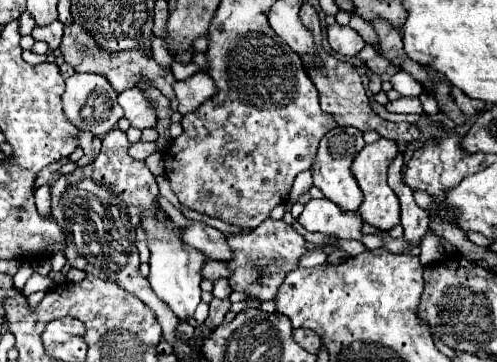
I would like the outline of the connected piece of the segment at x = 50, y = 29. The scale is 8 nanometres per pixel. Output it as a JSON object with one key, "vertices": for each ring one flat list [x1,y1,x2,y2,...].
{"vertices":[[53,20,47,26,35,26,31,36,35,40,45,40,49,44,51,50,55,50,61,44,61,36,63,36,63,22,61,20]]}

